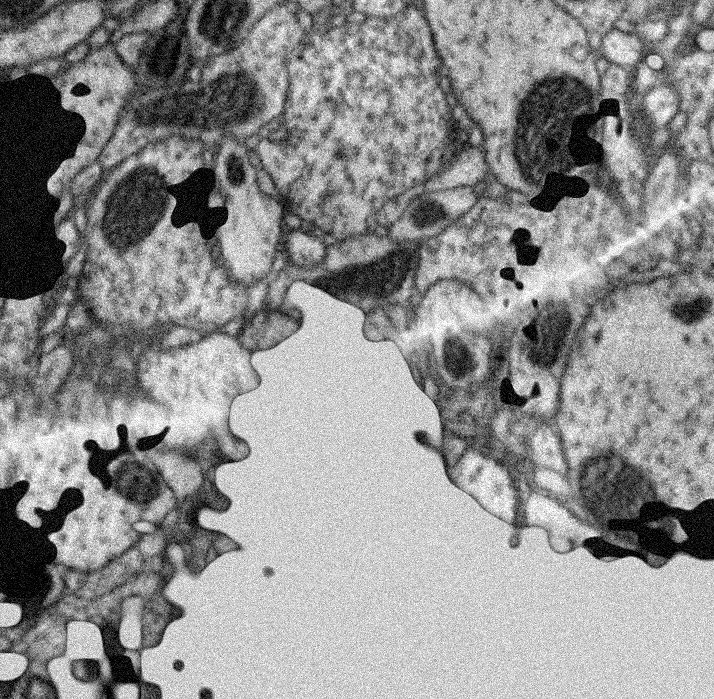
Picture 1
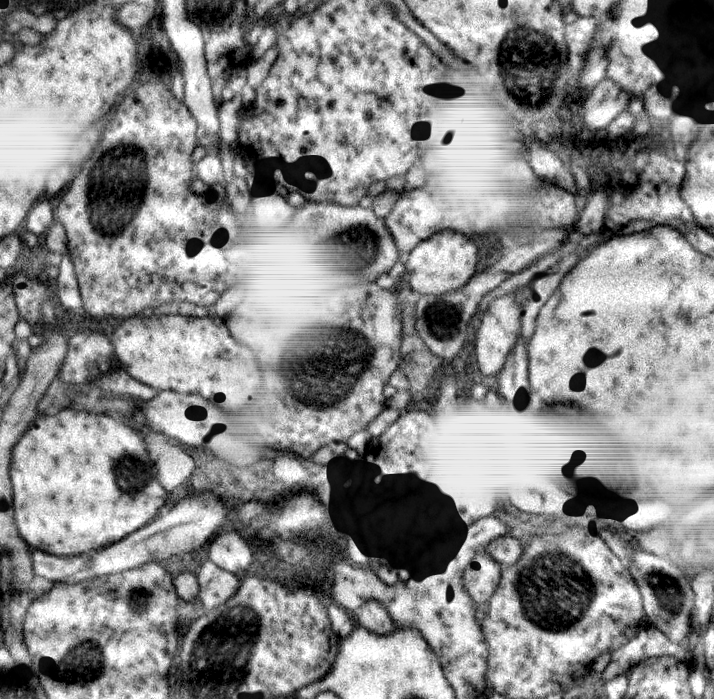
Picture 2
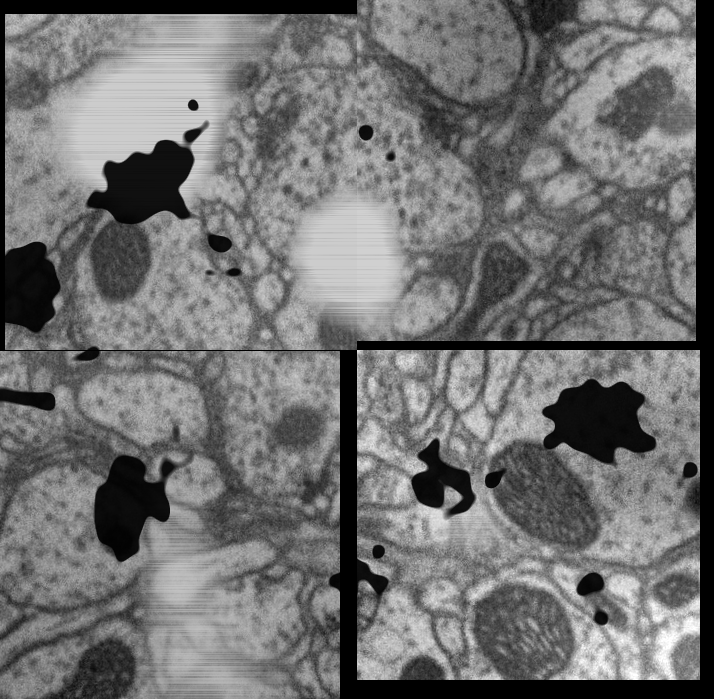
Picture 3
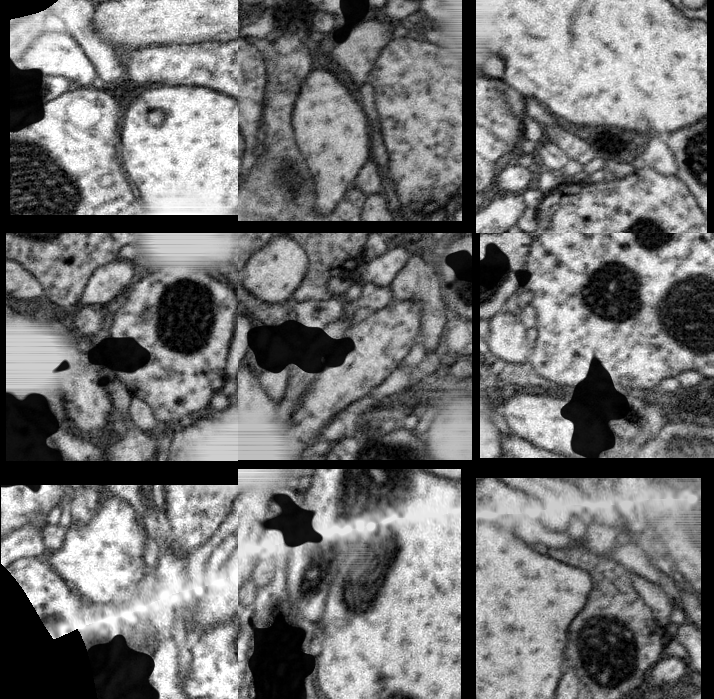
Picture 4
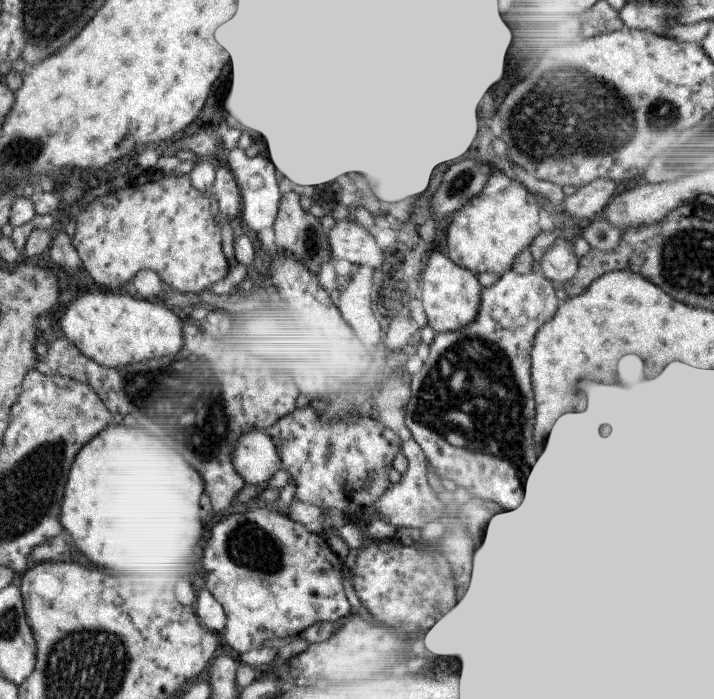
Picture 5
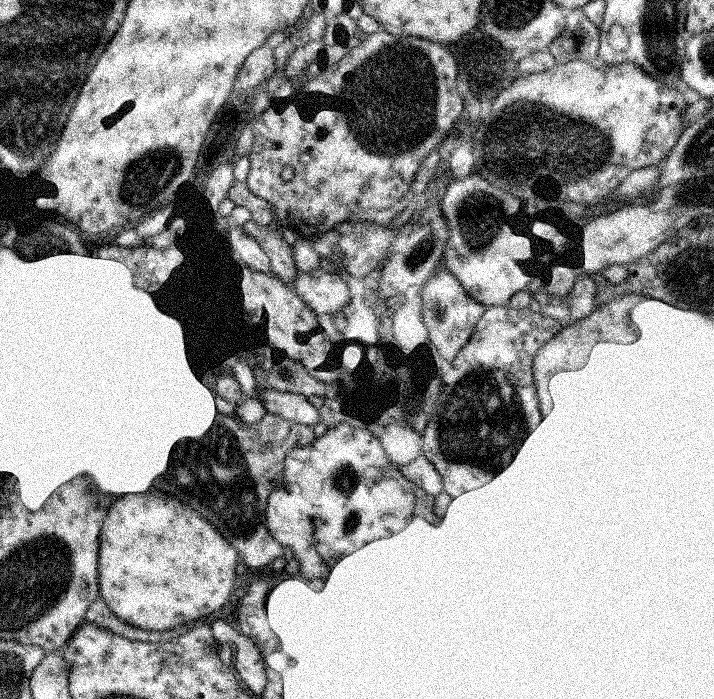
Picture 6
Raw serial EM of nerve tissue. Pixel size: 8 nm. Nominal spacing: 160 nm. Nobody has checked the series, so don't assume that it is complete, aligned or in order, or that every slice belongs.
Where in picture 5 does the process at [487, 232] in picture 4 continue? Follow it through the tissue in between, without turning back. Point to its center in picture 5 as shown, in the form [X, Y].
[260, 198]

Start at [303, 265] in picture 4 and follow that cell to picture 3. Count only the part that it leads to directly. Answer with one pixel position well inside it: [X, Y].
[194, 480]

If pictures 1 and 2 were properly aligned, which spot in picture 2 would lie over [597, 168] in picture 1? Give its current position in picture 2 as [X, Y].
[580, 125]

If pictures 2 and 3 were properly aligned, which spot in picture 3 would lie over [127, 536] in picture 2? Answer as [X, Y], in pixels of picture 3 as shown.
[99, 596]

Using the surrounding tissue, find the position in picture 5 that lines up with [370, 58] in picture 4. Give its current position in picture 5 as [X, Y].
[88, 279]

